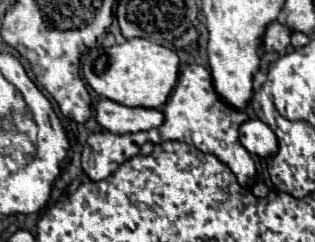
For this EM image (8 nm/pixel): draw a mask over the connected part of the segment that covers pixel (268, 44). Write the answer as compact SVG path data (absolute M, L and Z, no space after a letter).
M274 22L268 26L264 34L264 48L270 52L284 52L290 46L290 34L280 26L280 22Z

